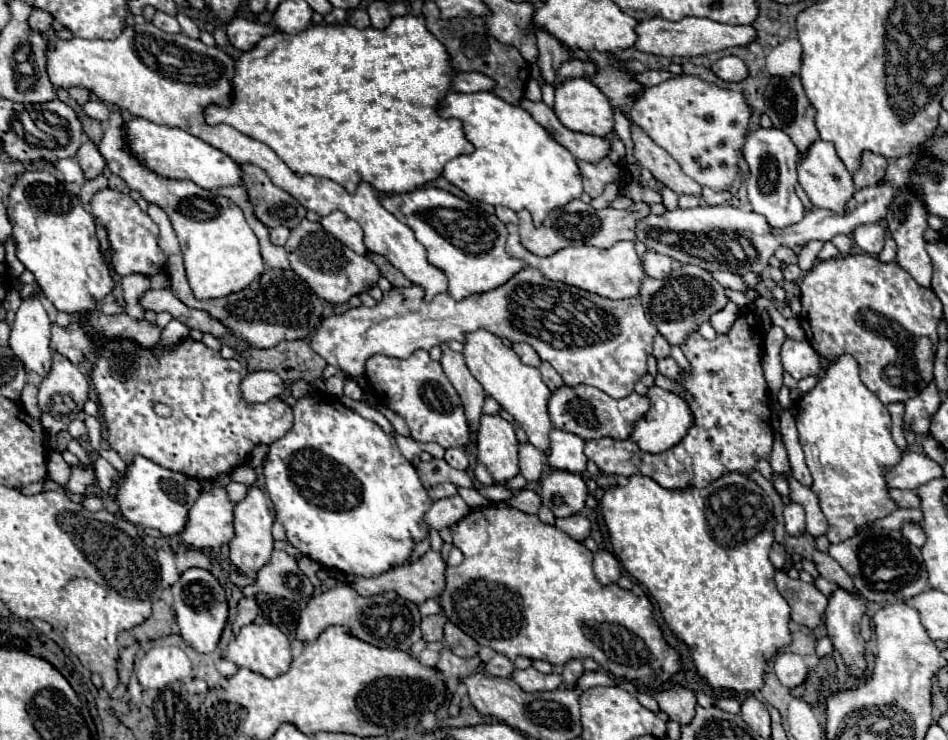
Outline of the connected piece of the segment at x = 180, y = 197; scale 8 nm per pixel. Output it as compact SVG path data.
M113 109L109 119L115 121L109 121L109 125L105 127L105 137L99 145L99 151L101 155L105 155L111 173L123 177L131 189L141 191L141 195L149 203L157 203L167 211L181 243L187 279L193 295L197 299L229 297L231 293L243 291L257 277L261 277L261 273L265 271L265 263L259 251L259 241L249 223L245 221L243 211L231 199L201 189L193 181L175 181L151 171L129 151L125 119L121 111Z

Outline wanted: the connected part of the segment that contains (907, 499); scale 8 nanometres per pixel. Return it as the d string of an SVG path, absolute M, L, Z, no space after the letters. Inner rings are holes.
M907 491L907 493L891 493L891 499L897 501L897 505L903 507L903 509L921 507L921 499L913 491Z

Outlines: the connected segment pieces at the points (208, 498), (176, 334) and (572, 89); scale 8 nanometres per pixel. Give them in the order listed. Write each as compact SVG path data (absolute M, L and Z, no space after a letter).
M225 487L203 489L189 511L189 523L181 533L183 543L195 549L215 549L235 537L233 503Z
M173 319L167 327L165 327L165 331L163 331L163 335L161 335L161 341L159 341L159 345L161 347L167 347L167 345L173 345L173 343L177 343L177 341L181 341L183 337L187 337L189 335L189 327L187 325L183 325L181 321L177 321L177 319Z
M569 79L569 83L555 85L555 113L559 121L571 131L589 135L609 135L613 131L613 107L609 99L589 79Z

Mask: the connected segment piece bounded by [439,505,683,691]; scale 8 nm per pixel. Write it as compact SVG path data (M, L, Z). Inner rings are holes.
M481 507L451 527L453 545L461 549L463 563L447 567L447 587L439 601L443 613L461 631L515 661L519 655L543 659L551 665L565 665L571 659L593 659L613 677L659 691L675 673L683 671L679 649L671 647L653 617L653 603L647 595L637 597L617 583L601 585L593 575L593 553L555 525L543 523L537 515L513 507Z

